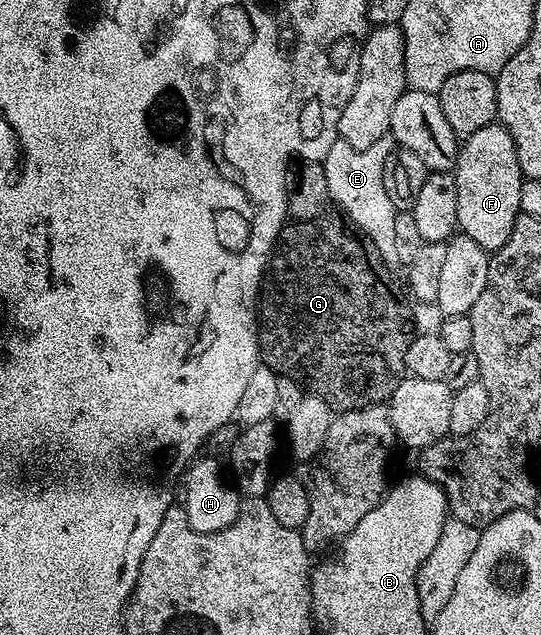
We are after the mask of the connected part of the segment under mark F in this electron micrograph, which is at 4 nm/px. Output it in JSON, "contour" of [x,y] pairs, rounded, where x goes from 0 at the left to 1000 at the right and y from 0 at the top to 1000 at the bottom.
{"contour":[[[908,195],[887,202],[887,208],[860,213],[835,272],[843,283],[847,362],[880,378],[880,384],[900,397],[932,391],[932,384],[939,384],[939,372],[946,372],[946,353],[954,353],[967,329],[969,291],[961,258],[954,252],[954,233],[933,198]]]}

